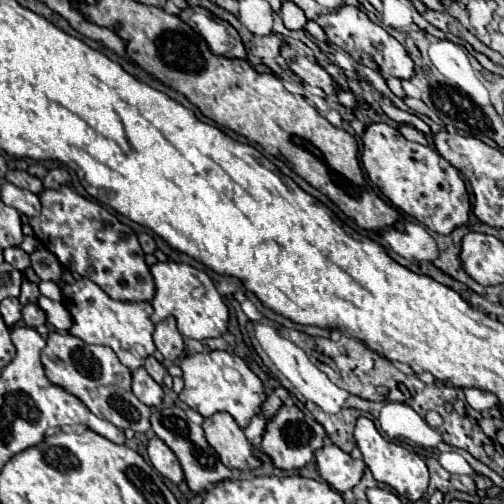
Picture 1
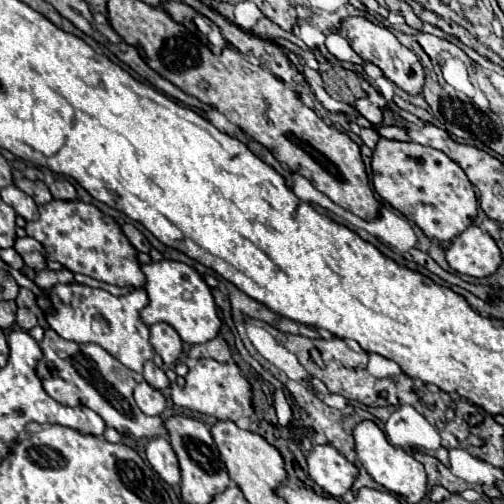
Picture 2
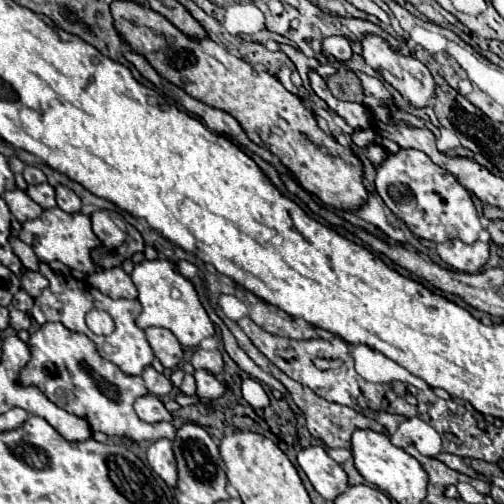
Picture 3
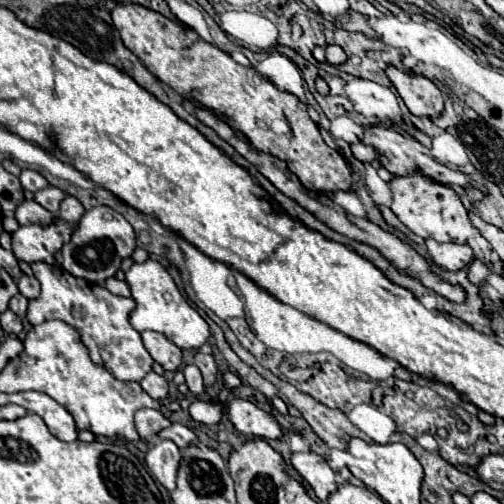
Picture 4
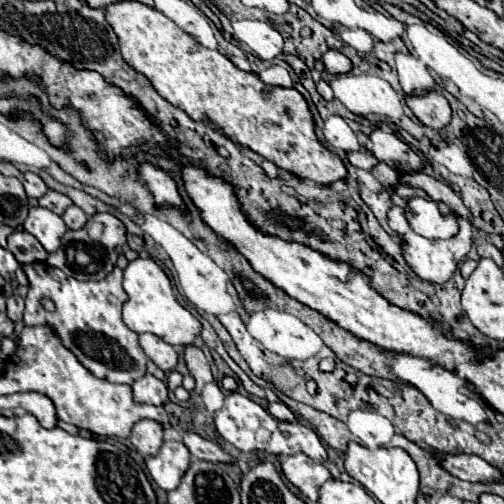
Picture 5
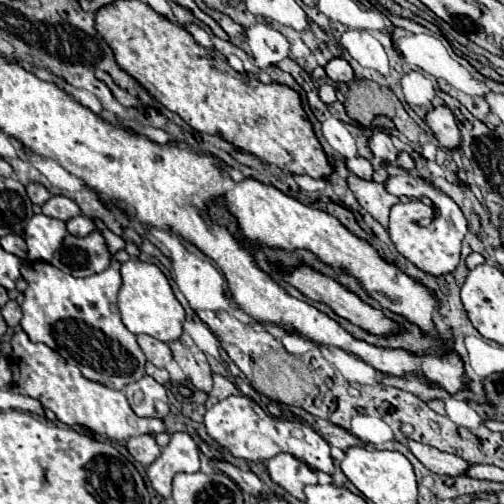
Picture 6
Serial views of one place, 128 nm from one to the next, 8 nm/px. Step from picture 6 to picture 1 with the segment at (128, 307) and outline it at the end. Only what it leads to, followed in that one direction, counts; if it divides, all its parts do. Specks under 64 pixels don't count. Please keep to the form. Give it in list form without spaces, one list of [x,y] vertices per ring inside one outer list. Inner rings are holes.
[[[158,262],[154,266],[150,266],[150,272],[154,276],[154,286],[156,286],[156,294],[152,298],[152,306],[154,312],[150,316],[150,320],[156,324],[168,316],[176,318],[178,330],[182,336],[186,338],[194,338],[194,340],[206,340],[206,338],[216,338],[222,336],[228,328],[228,308],[222,300],[222,296],[218,294],[214,282],[208,278],[206,272],[196,270],[188,264],[178,264],[178,262]],[[202,286],[206,292],[202,298],[192,298],[192,290]]]

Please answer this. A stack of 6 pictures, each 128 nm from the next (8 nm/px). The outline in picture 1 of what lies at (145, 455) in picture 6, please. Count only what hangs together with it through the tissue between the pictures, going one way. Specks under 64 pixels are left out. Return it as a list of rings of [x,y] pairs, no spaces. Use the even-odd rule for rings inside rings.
[[[138,368],[138,370],[134,370],[132,374],[134,374],[132,392],[136,394],[136,398],[138,398],[140,402],[144,402],[146,406],[150,406],[150,408],[160,406],[160,402],[162,402],[162,388],[160,388],[160,384],[156,384],[156,382],[148,376],[148,372],[146,372],[144,368]]]

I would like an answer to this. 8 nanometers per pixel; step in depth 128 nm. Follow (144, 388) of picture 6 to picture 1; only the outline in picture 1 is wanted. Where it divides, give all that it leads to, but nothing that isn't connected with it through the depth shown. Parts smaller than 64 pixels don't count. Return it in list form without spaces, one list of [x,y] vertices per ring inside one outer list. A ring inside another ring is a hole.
[[[148,356],[146,358],[146,364],[144,364],[144,368],[146,368],[146,372],[158,382],[158,384],[162,384],[162,378],[164,378],[164,374],[166,374],[166,370],[162,368],[162,364],[154,358],[154,356]]]

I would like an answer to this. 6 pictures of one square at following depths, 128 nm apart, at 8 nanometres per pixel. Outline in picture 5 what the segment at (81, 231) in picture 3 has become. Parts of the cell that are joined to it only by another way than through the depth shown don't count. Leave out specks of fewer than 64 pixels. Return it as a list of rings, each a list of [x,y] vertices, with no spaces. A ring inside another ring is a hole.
[[[12,232],[8,236],[8,250],[16,256],[20,264],[30,264],[30,262],[44,262],[48,252],[44,252],[42,244],[28,232]]]

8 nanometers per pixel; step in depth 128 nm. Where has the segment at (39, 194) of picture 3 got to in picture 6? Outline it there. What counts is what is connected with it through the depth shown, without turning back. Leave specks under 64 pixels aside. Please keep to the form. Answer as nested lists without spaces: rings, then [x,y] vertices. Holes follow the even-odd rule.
[[[52,196],[44,206],[42,206],[42,212],[46,216],[52,216],[52,218],[58,218],[58,220],[64,220],[68,222],[70,218],[74,216],[80,216],[80,208],[76,202],[72,202],[70,198],[66,196]]]

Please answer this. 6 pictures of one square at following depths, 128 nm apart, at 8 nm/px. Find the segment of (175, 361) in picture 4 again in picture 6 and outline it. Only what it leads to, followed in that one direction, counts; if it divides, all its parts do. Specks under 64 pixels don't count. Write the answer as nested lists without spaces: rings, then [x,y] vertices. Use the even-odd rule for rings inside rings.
[[[140,334],[138,336],[138,344],[140,348],[144,350],[146,358],[156,366],[156,368],[164,368],[170,360],[172,360],[172,352],[168,348],[168,344],[152,338],[152,336],[146,336],[146,334]]]

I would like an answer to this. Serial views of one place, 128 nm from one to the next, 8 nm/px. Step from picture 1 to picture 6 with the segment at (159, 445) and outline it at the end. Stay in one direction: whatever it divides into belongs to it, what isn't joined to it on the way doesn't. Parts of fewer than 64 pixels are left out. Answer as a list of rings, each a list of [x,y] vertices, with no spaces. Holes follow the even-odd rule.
[[[176,432],[170,436],[170,444],[162,448],[162,454],[148,466],[148,478],[152,488],[162,496],[172,496],[172,478],[178,472],[200,470],[200,448],[198,442],[186,434]]]

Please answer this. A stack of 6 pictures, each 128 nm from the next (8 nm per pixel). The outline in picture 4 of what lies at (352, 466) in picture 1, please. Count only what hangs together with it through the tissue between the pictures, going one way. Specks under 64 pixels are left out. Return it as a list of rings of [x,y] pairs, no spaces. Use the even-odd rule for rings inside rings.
[[[300,452],[292,454],[290,462],[294,470],[312,486],[318,500],[326,500],[328,494],[336,490],[336,474],[322,456],[314,452]]]

